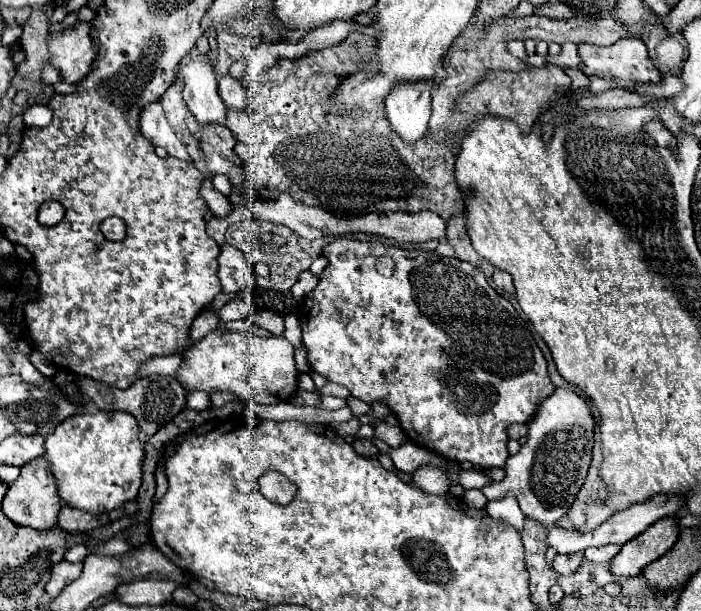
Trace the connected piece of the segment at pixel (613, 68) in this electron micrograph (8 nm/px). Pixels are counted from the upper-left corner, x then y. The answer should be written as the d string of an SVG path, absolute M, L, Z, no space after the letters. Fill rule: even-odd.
M622 39L610 47L578 45L578 53L586 75L620 79L624 83L658 83L662 77L640 39Z

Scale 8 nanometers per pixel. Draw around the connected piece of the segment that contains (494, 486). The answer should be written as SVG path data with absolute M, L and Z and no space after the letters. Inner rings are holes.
M556 389L536 411L536 417L528 423L528 441L522 445L522 449L512 455L506 461L506 477L500 483L490 483L486 487L482 487L482 493L486 495L488 501L498 501L504 499L508 493L512 493L518 503L520 509L524 513L524 517L542 523L544 527L556 525L570 509L570 505L574 503L586 473L588 473L588 465L592 459L592 445L594 445L594 417L590 415L590 409L586 405L586 401L576 395L570 389Z

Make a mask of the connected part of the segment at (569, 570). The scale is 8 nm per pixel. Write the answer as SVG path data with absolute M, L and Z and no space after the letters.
M556 555L554 557L554 569L560 575L572 575L576 573L576 569L582 565L582 555Z

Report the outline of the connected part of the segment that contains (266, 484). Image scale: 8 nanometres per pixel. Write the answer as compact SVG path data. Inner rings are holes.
M266 471L258 480L260 492L268 501L288 505L296 497L296 485L278 471Z

